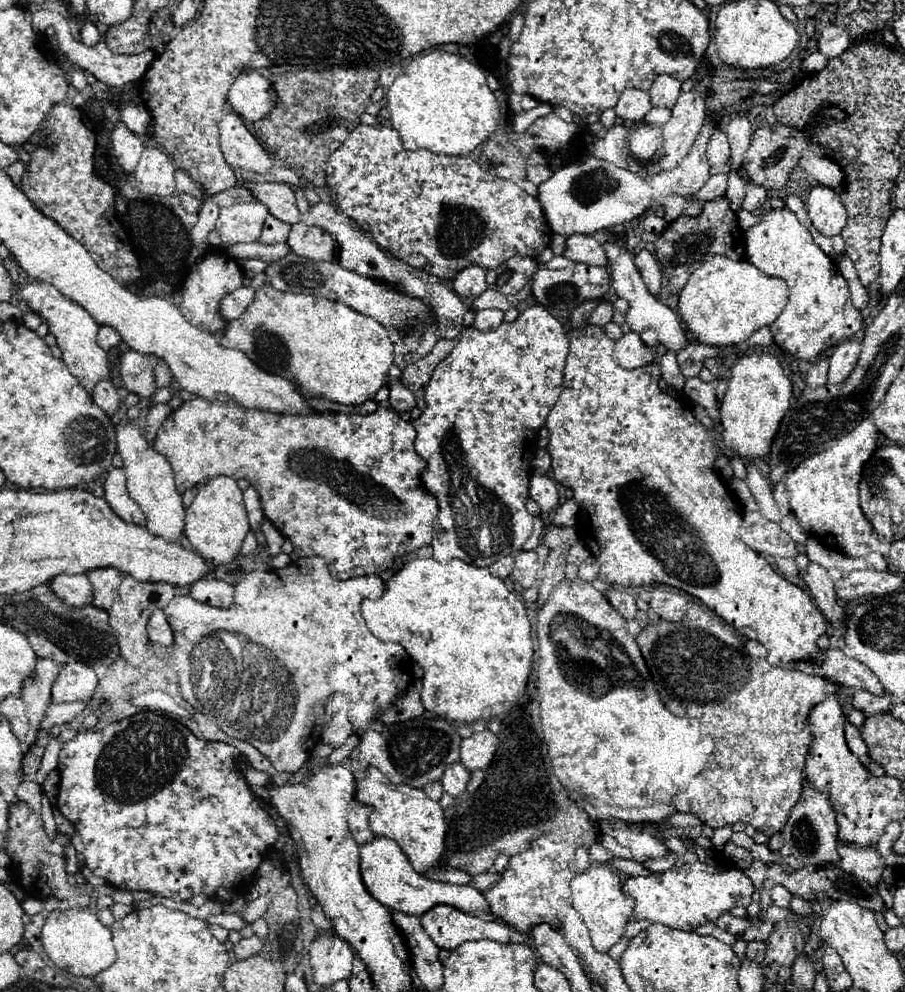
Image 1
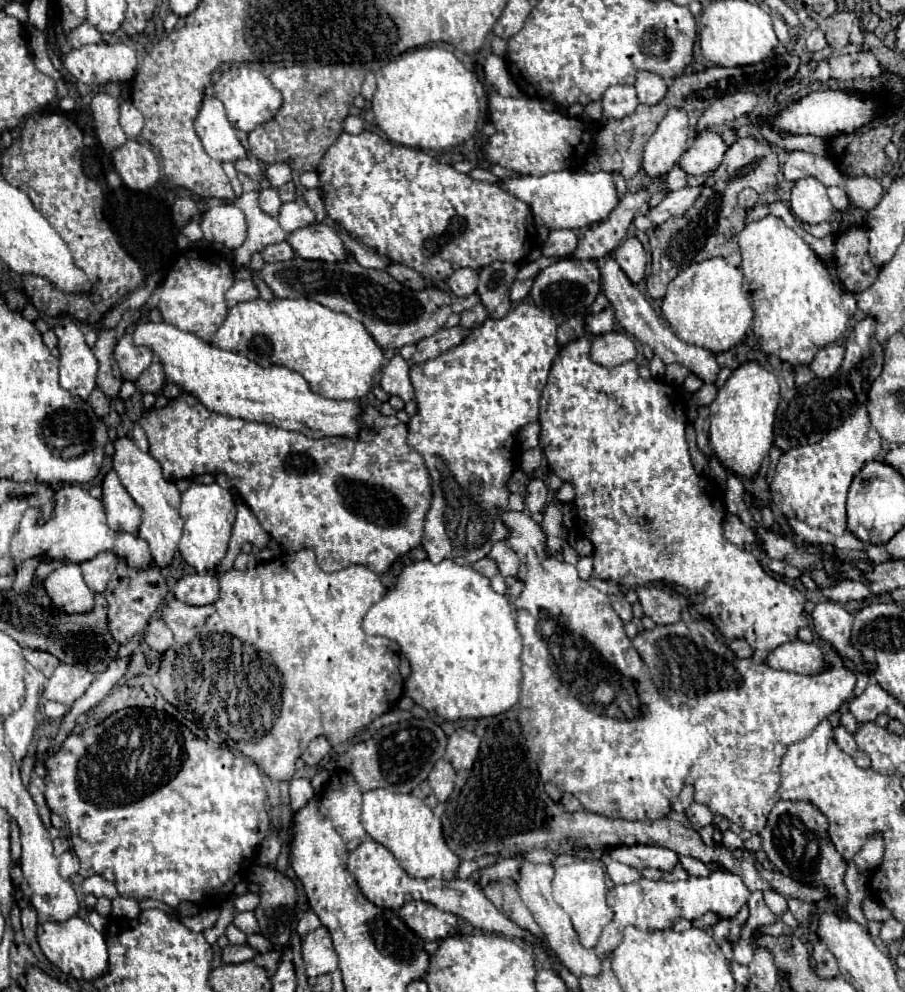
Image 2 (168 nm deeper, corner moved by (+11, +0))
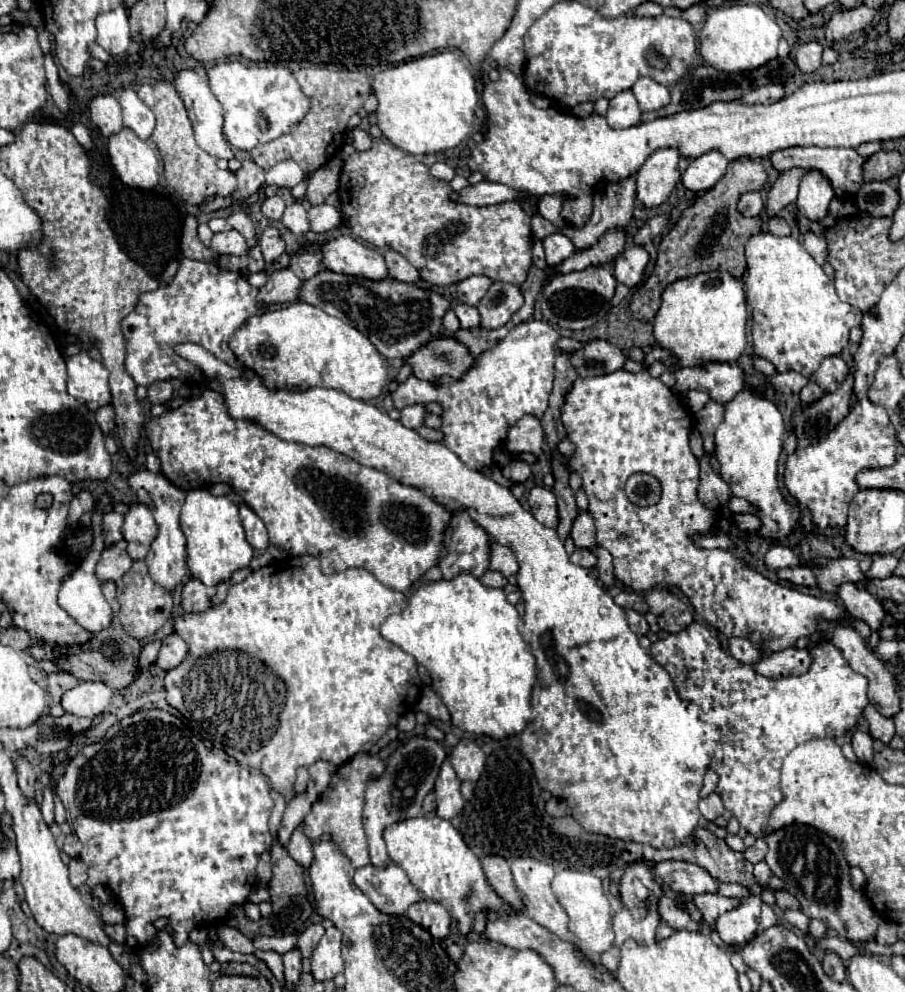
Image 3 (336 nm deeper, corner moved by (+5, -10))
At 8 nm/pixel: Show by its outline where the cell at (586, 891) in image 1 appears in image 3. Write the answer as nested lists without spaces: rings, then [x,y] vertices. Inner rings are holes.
[[[562,870],[552,880],[552,892],[556,894],[560,906],[566,910],[570,918],[570,932],[576,936],[576,946],[586,956],[598,956],[606,952],[614,942],[612,932],[612,910],[610,902],[604,894],[602,880],[592,876],[590,872],[578,872],[578,870]]]

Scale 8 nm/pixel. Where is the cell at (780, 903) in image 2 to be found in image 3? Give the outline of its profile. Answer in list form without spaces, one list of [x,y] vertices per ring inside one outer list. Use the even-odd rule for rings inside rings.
[[[784,910],[784,916],[786,916],[786,920],[788,920],[792,926],[796,926],[796,928],[802,930],[802,932],[808,932],[810,918],[808,918],[802,910]]]

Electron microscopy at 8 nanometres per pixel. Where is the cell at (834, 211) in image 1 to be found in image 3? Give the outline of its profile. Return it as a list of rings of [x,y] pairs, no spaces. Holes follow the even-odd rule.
[[[808,170],[800,182],[800,194],[796,200],[800,214],[808,220],[822,220],[828,212],[828,204],[832,198],[834,190],[830,180],[818,170]]]

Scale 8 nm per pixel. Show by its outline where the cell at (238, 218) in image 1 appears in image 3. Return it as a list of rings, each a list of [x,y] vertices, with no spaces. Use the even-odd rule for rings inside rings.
[[[230,230],[230,232],[218,232],[218,234],[214,234],[210,248],[216,254],[242,256],[246,252],[246,242],[244,242],[244,236],[240,232]]]

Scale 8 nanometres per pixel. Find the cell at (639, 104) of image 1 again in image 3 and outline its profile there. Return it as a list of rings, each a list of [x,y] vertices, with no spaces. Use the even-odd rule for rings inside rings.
[[[632,90],[620,92],[610,100],[610,106],[606,112],[606,122],[612,128],[630,128],[640,122],[640,108],[638,108],[638,102],[636,102]]]

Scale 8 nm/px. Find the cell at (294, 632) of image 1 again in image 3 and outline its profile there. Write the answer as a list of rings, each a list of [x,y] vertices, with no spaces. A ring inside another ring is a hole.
[[[316,556],[294,558],[294,568],[282,566],[282,564],[268,564],[268,566],[254,570],[254,572],[250,571],[249,568],[243,568],[232,575],[230,583],[240,584],[230,586],[224,604],[214,606],[214,608],[200,612],[200,614],[176,616],[174,632],[188,642],[188,646],[190,646],[188,662],[190,664],[182,662],[178,668],[168,670],[168,674],[164,678],[166,700],[170,706],[180,710],[182,716],[200,724],[200,728],[206,732],[206,736],[212,740],[214,746],[222,748],[226,754],[236,758],[240,764],[246,764],[250,768],[258,768],[262,774],[268,776],[268,780],[276,792],[288,796],[288,794],[292,794],[296,770],[300,766],[312,766],[316,760],[326,760],[326,762],[332,762],[334,766],[340,766],[358,752],[370,752],[370,748],[384,736],[384,732],[390,726],[396,726],[398,718],[402,714],[406,714],[416,704],[420,690],[422,690],[416,660],[380,636],[380,624],[390,614],[402,612],[402,608],[406,608],[408,598],[402,592],[396,592],[396,590],[380,584],[370,572],[360,570],[360,568],[348,568],[344,572],[336,572],[332,576],[326,576],[326,574],[322,574],[320,561]],[[304,618],[306,620],[314,618],[314,628],[304,624]]]

